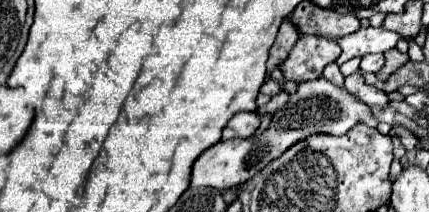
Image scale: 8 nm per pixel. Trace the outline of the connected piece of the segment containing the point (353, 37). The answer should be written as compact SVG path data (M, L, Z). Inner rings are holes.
M373 26L359 28L357 32L347 34L347 36L337 40L337 44L343 50L341 56L337 58L337 64L343 64L343 62L347 62L355 56L365 56L369 52L391 50L391 48L395 48L399 38L401 38L399 34L395 34L391 30L385 30L383 26L381 28L373 28Z

